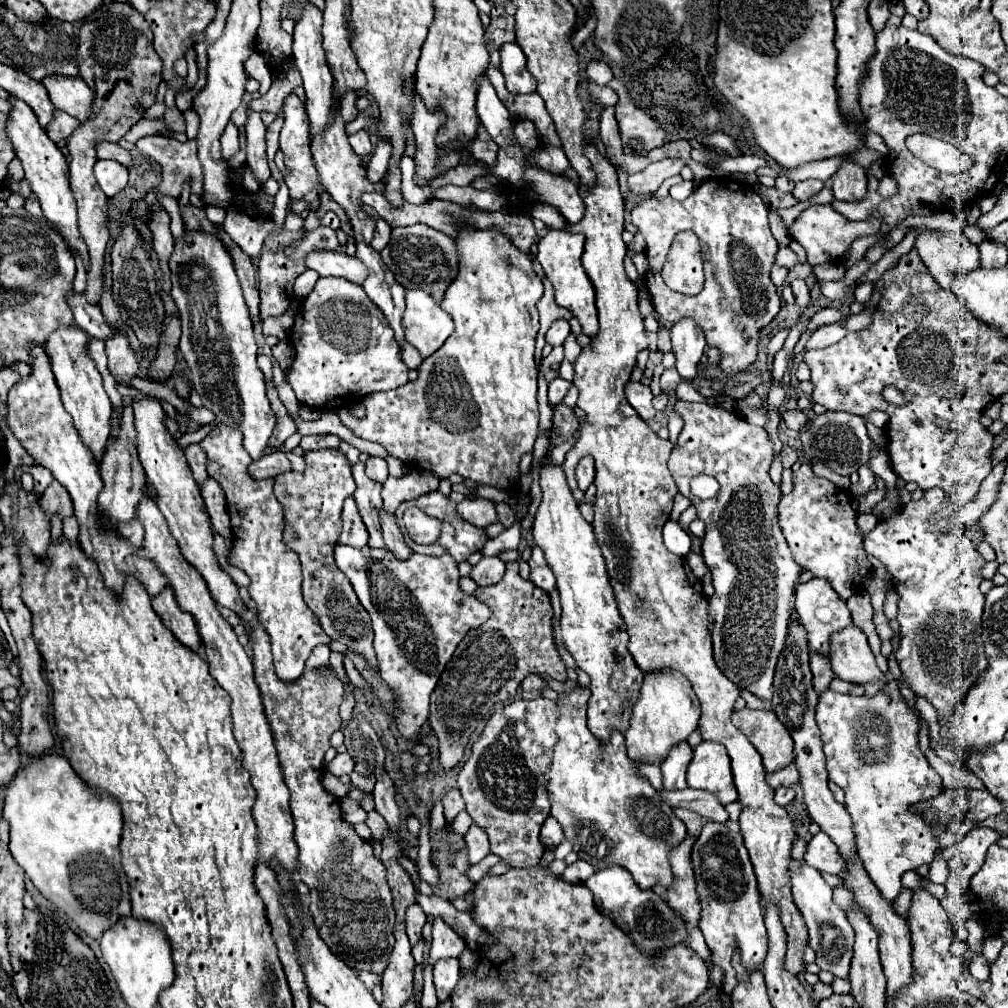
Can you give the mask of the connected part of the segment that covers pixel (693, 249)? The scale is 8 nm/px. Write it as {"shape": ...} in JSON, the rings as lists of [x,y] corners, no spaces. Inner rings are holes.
{"shape":[[[676,234],[662,274],[664,282],[668,282],[668,286],[676,292],[698,294],[704,288],[704,260],[696,234]]]}

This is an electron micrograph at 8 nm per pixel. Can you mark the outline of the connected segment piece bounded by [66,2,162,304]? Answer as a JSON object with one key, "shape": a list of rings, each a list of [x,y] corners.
{"shape":[[[112,2],[106,10],[106,18],[106,22],[84,22],[80,28],[76,64],[82,80],[94,92],[94,100],[90,118],[84,120],[66,138],[66,150],[72,158],[70,186],[78,204],[80,234],[90,252],[86,294],[88,302],[92,304],[98,304],[104,276],[104,252],[110,238],[108,228],[104,226],[104,206],[108,198],[100,194],[100,186],[96,186],[96,178],[92,174],[92,168],[98,160],[96,146],[122,138],[130,130],[130,126],[134,126],[140,116],[154,104],[158,86],[162,82],[162,62],[152,46],[154,36],[146,18],[124,2]]]}

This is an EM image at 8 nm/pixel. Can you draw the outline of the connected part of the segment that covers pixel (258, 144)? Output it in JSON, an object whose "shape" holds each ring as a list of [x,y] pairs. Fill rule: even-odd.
{"shape":[[[246,110],[246,162],[252,168],[252,172],[258,176],[260,184],[270,176],[268,162],[266,162],[266,124],[260,118],[260,112]]]}

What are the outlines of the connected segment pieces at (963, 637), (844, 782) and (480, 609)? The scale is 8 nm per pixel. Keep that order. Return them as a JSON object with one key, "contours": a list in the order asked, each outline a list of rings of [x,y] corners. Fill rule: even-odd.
{"contours":[[[[998,464],[992,468],[988,478],[982,480],[982,486],[972,502],[968,502],[964,508],[956,512],[956,522],[954,528],[948,532],[934,532],[930,526],[930,516],[940,512],[946,496],[940,488],[930,488],[924,492],[924,498],[918,502],[908,502],[902,506],[902,510],[886,520],[878,520],[876,528],[864,538],[864,550],[878,558],[888,572],[894,578],[894,590],[898,592],[898,624],[900,624],[900,648],[896,650],[896,660],[902,668],[904,680],[908,686],[930,700],[930,704],[942,712],[942,714],[952,714],[956,712],[956,706],[960,706],[964,694],[972,688],[972,684],[978,680],[982,670],[986,668],[986,656],[984,656],[984,644],[980,638],[980,620],[982,620],[982,610],[984,610],[984,594],[980,592],[980,582],[982,574],[980,568],[984,564],[984,558],[976,552],[976,532],[970,532],[980,514],[992,506],[996,500],[996,490],[998,484],[1004,476],[1004,464]]],[[[892,680],[892,686],[896,686],[896,694],[878,692],[874,698],[856,698],[826,690],[816,706],[816,724],[824,744],[828,778],[846,794],[844,806],[854,822],[862,864],[890,904],[902,892],[900,876],[906,870],[930,864],[938,848],[922,814],[912,812],[910,806],[942,792],[938,772],[918,748],[918,718],[906,706],[896,680]]],[[[336,546],[334,558],[338,568],[348,576],[348,580],[354,586],[354,592],[358,594],[358,600],[366,608],[366,612],[372,618],[372,630],[376,634],[374,638],[374,650],[378,656],[378,668],[382,674],[382,680],[394,690],[398,710],[398,730],[414,738],[420,730],[420,726],[428,718],[428,704],[430,694],[436,688],[436,682],[450,662],[456,646],[462,642],[462,638],[476,626],[484,624],[492,612],[490,608],[480,602],[474,594],[466,594],[460,590],[460,572],[458,564],[450,554],[444,556],[428,556],[428,554],[412,554],[408,560],[404,560],[400,566],[396,562],[390,562],[388,556],[392,556],[388,550],[378,548],[352,548],[352,546]]]]}

